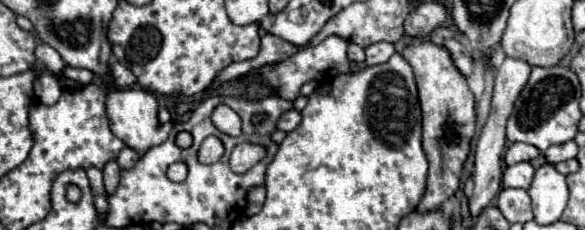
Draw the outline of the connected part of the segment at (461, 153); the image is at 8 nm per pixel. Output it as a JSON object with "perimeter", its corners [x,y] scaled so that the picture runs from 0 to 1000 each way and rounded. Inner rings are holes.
{"perimeter":[[[742,187],[701,196],[687,222],[687,239],[704,283],[711,326],[721,465],[721,639],[732,683],[728,839],[711,917],[745,917],[752,883],[769,865],[786,813],[790,717],[803,665],[803,613],[814,570],[810,413],[759,204]]]}

